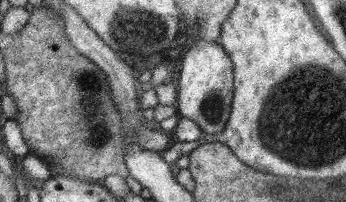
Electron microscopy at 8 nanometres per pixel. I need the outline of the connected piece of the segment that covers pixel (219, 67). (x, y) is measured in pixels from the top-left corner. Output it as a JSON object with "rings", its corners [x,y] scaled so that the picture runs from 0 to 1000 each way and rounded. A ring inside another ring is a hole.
{"rings":[[[564,203],[535,257],[509,416],[512,564],[460,599],[465,639],[491,644],[520,579],[540,579],[592,668],[633,668],[665,579],[676,480],[676,322],[642,228],[616,203]]]}

